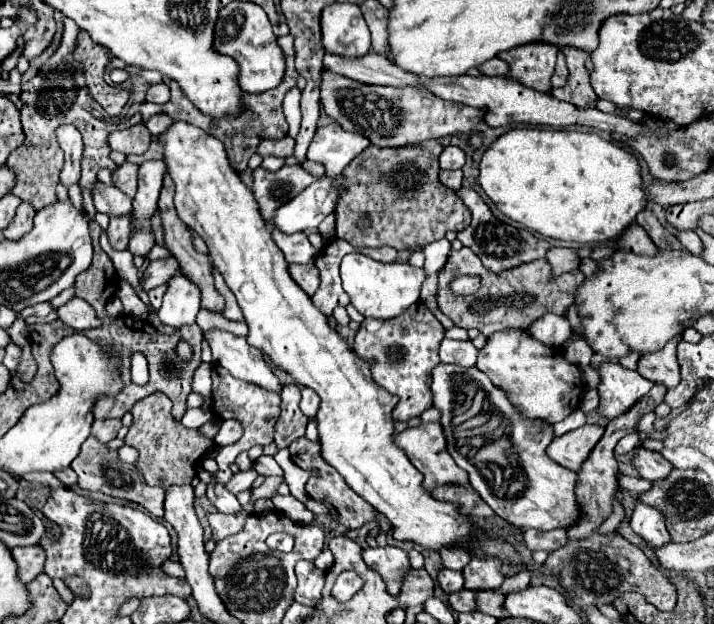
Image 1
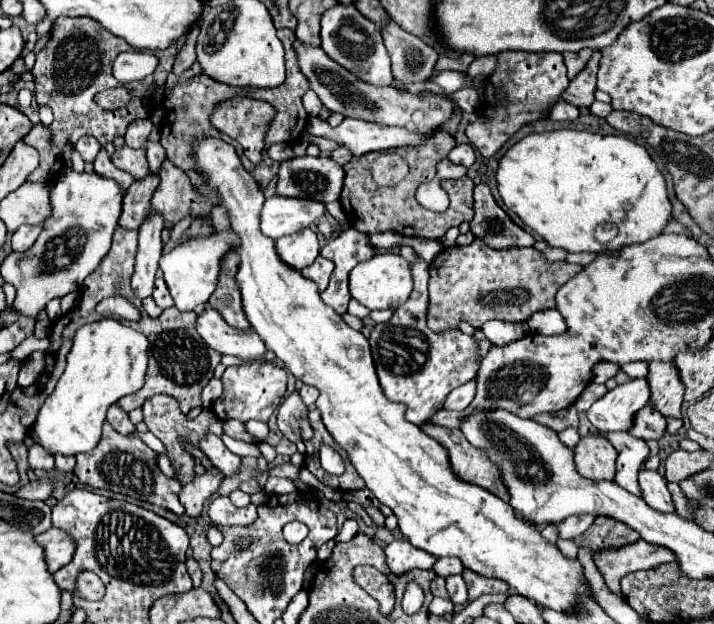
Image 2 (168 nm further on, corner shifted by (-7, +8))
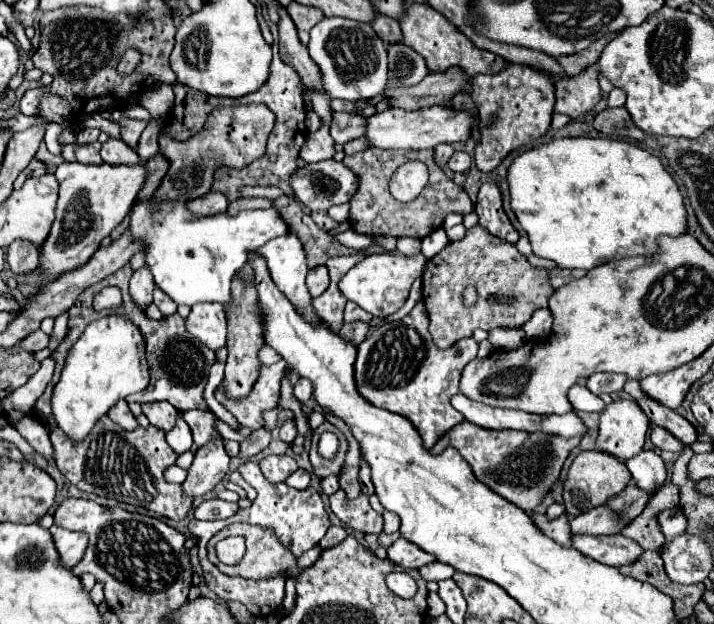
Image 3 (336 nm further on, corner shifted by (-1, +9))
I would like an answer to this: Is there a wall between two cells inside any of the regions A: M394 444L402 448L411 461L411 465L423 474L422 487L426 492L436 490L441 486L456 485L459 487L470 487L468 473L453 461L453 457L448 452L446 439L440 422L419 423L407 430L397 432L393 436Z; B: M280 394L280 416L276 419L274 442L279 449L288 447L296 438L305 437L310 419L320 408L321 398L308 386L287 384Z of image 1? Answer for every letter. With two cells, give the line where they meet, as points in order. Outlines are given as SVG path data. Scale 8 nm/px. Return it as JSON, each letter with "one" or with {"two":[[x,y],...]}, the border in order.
{"A":"one","B":{"two":[[303,386],[300,389],[299,408],[310,418]]}}

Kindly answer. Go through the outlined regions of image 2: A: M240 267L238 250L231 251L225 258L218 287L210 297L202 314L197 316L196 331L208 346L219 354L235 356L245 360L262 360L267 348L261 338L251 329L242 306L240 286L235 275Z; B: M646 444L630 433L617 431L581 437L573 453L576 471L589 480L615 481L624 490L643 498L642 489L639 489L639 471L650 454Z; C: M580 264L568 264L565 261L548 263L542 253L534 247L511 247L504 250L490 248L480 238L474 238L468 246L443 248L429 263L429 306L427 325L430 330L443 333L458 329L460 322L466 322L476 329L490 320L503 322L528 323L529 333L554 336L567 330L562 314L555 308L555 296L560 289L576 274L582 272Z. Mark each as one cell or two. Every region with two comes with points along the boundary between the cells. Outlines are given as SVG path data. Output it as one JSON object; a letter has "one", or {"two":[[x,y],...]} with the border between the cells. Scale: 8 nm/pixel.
{"A":{"two":[[208,303],[228,324],[240,330],[250,329]]},"B":{"two":[[603,433],[602,435],[605,439],[616,450],[615,480]]},"C":{"two":[[554,308],[536,311],[528,319],[528,322]]}}

